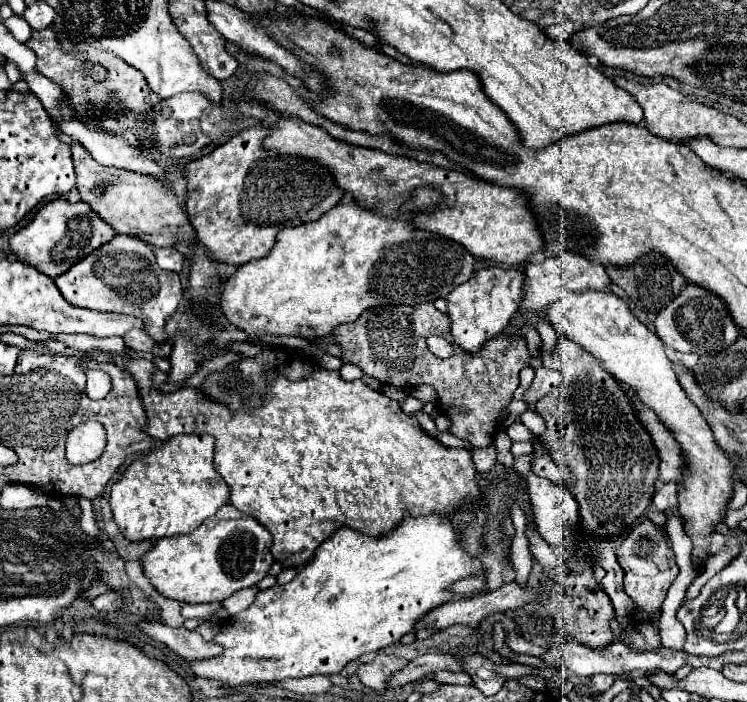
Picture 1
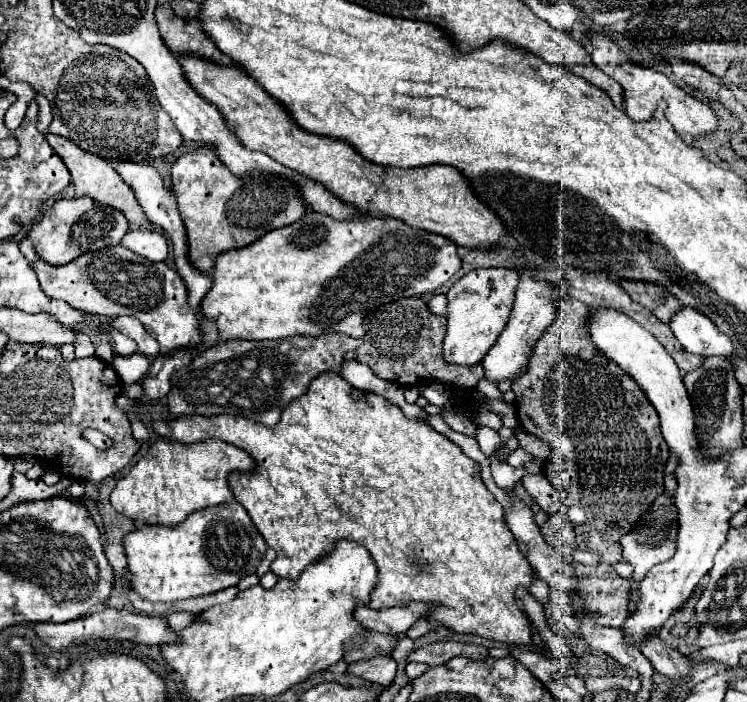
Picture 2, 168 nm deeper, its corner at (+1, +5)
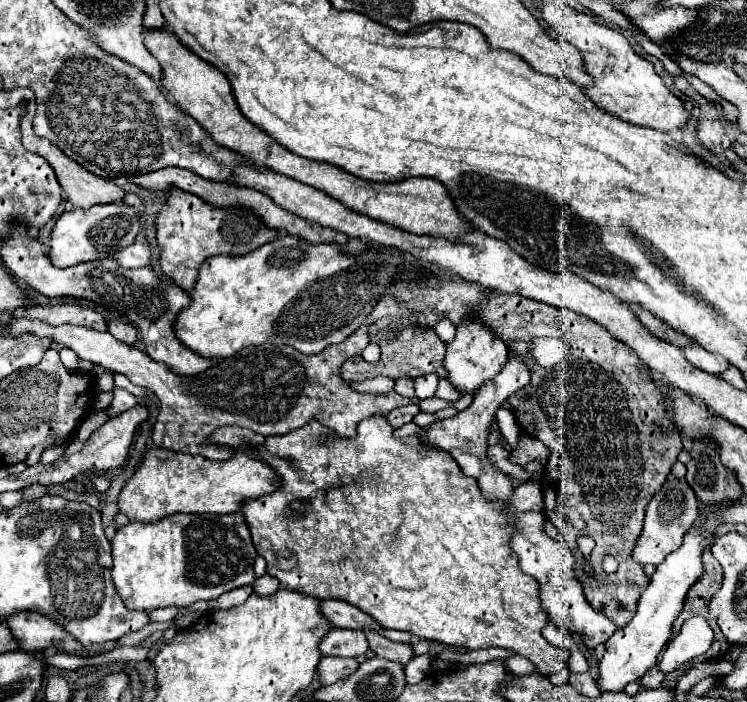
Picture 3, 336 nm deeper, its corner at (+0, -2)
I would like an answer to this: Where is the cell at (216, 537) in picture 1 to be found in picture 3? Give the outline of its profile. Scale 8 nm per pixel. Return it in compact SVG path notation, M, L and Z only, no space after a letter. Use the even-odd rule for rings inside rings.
M243 513L231 515L169 515L155 523L127 523L117 529L111 539L113 547L113 583L127 609L159 609L159 607L189 607L195 601L217 599L219 595L251 585L255 581L253 563L257 551L251 543L251 535Z

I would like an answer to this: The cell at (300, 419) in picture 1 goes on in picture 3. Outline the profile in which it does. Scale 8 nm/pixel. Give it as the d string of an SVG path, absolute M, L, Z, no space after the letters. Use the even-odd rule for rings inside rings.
M385 417L363 419L357 427L357 437L355 439L335 439L333 437L333 441L331 441L331 437L329 437L327 441L321 441L323 435L327 435L327 427L323 429L317 421L311 421L311 425L305 425L297 431L287 433L287 435L262 437L262 435L255 434L249 429L241 429L241 427L221 427L211 437L215 443L229 445L233 449L245 449L247 445L255 447L259 451L259 457L265 463L269 463L281 475L281 487L275 493L263 495L259 499L249 499L249 501L243 503L243 515L247 519L247 525L249 525L249 531L251 531L251 537L253 537L253 545L255 545L257 553L265 557L269 575L277 577L289 589L311 595L311 597L317 597L317 599L327 599L327 597L343 599L343 601L359 607L367 615L371 615L381 627L387 627L387 629L407 631L407 633L411 633L419 639L443 643L443 645L457 647L457 649L467 649L467 651L487 649L487 647L501 647L501 649L513 651L513 653L523 655L525 659L529 659L535 665L537 673L541 673L545 677L551 675L551 673L567 669L569 651L551 645L541 635L541 629L547 625L547 613L545 613L545 609L541 605L541 599L539 599L539 583L519 569L519 559L509 547L511 535L515 533L515 517L505 509L505 505L501 501L489 501L481 493L477 481L473 481L473 477L465 477L461 473L459 465L453 461L453 457L449 457L449 453L439 451L439 449L429 449L429 447L421 445L421 441L417 437L407 437L407 439L393 437L393 427L387 423ZM297 499L307 501L305 517L299 517L293 511L289 511L289 505ZM279 549L289 549L289 551L297 553L299 565L293 571L281 571L281 569L275 567L275 563L271 563L271 561L275 561L275 553Z

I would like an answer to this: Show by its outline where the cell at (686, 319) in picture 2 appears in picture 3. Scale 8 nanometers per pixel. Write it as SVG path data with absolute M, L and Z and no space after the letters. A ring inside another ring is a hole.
M699 345L685 347L683 351L685 351L685 359L687 359L693 367L697 367L697 369L701 369L701 371L707 371L707 373L711 373L711 375L721 375L721 373L729 367L729 363L727 363L721 355L709 353L709 351L705 351L703 347L699 347Z

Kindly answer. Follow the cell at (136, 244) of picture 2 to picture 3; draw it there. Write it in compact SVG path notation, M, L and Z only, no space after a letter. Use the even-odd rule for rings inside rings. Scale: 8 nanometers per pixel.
M137 239L133 245L117 251L117 253L111 253L109 255L113 261L117 261L121 267L125 269L135 269L135 267L145 267L149 265L151 261L151 251L149 251L149 245L147 241L143 239Z

